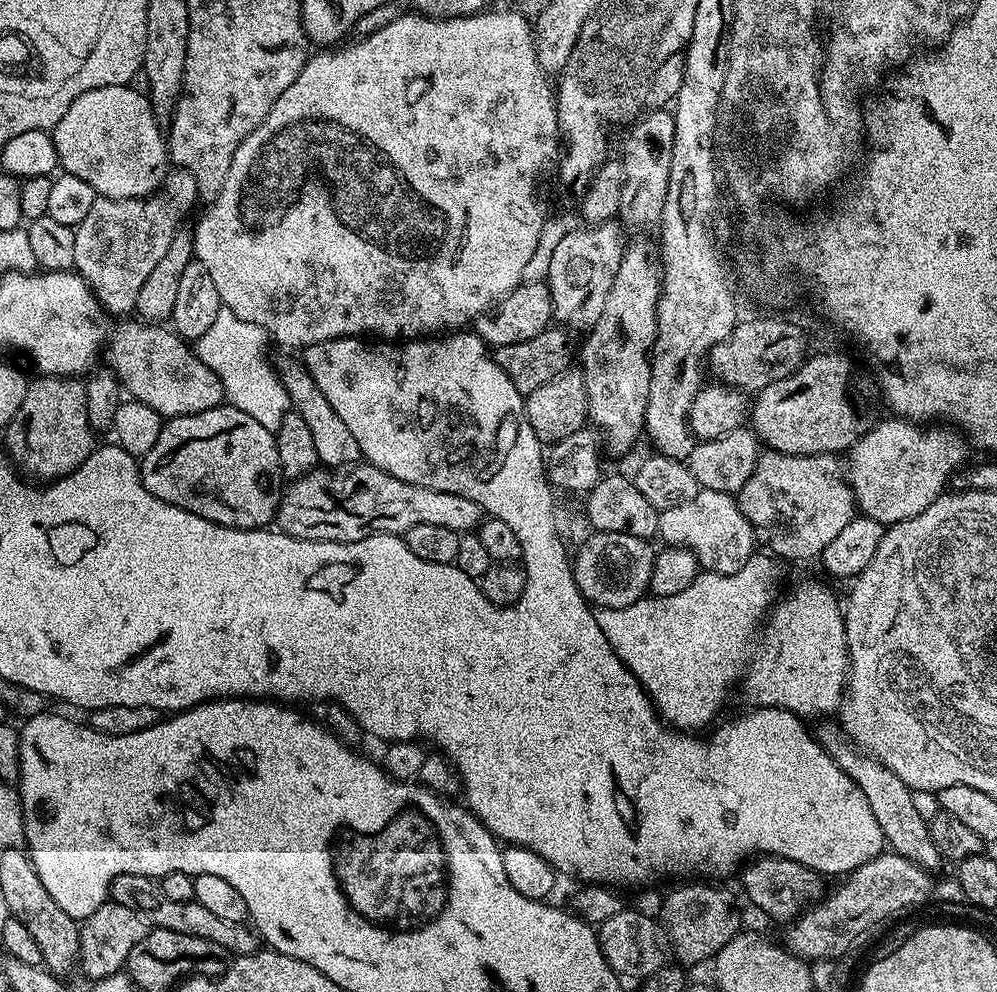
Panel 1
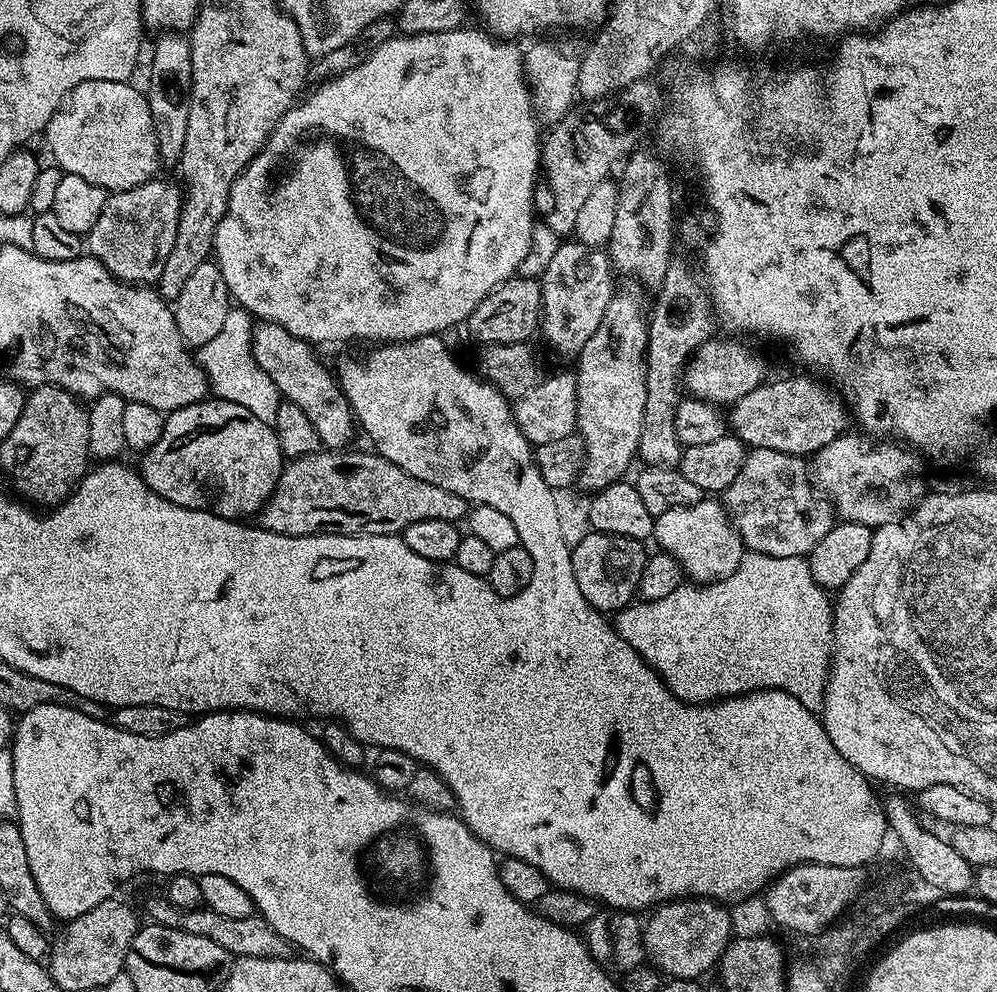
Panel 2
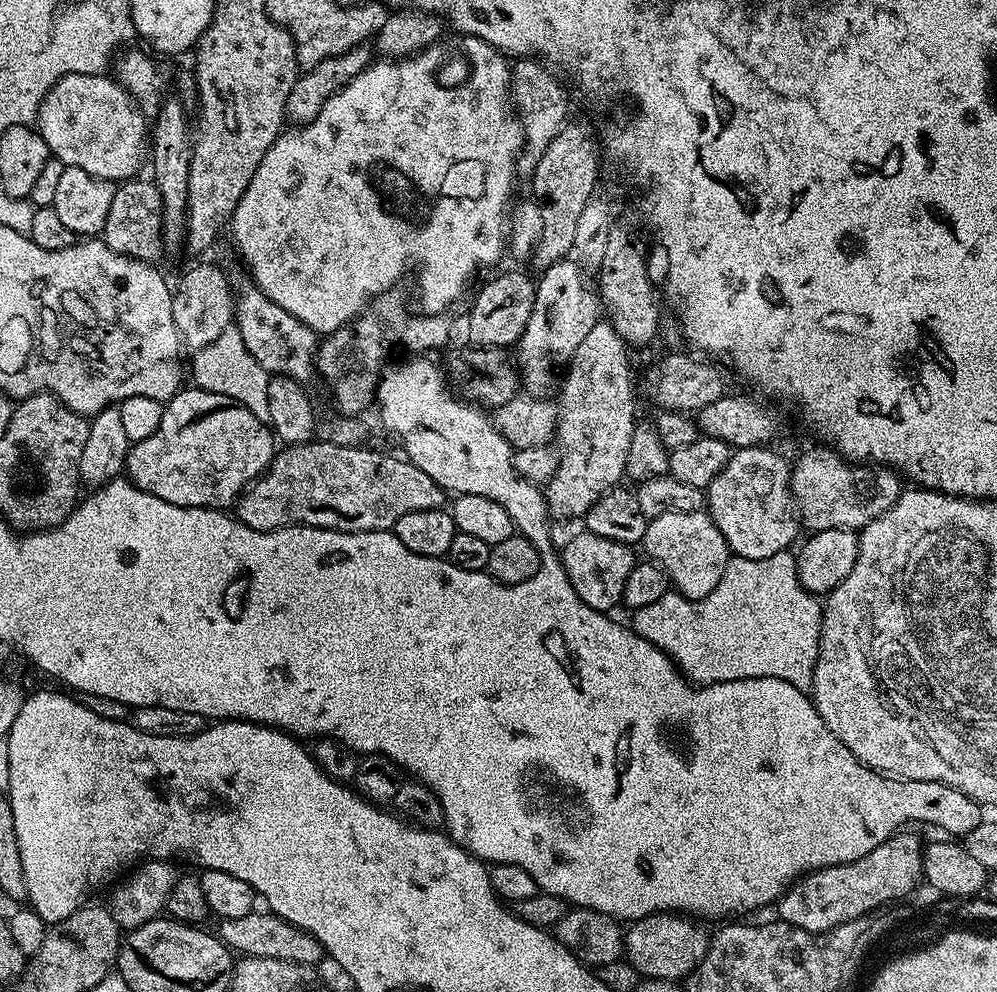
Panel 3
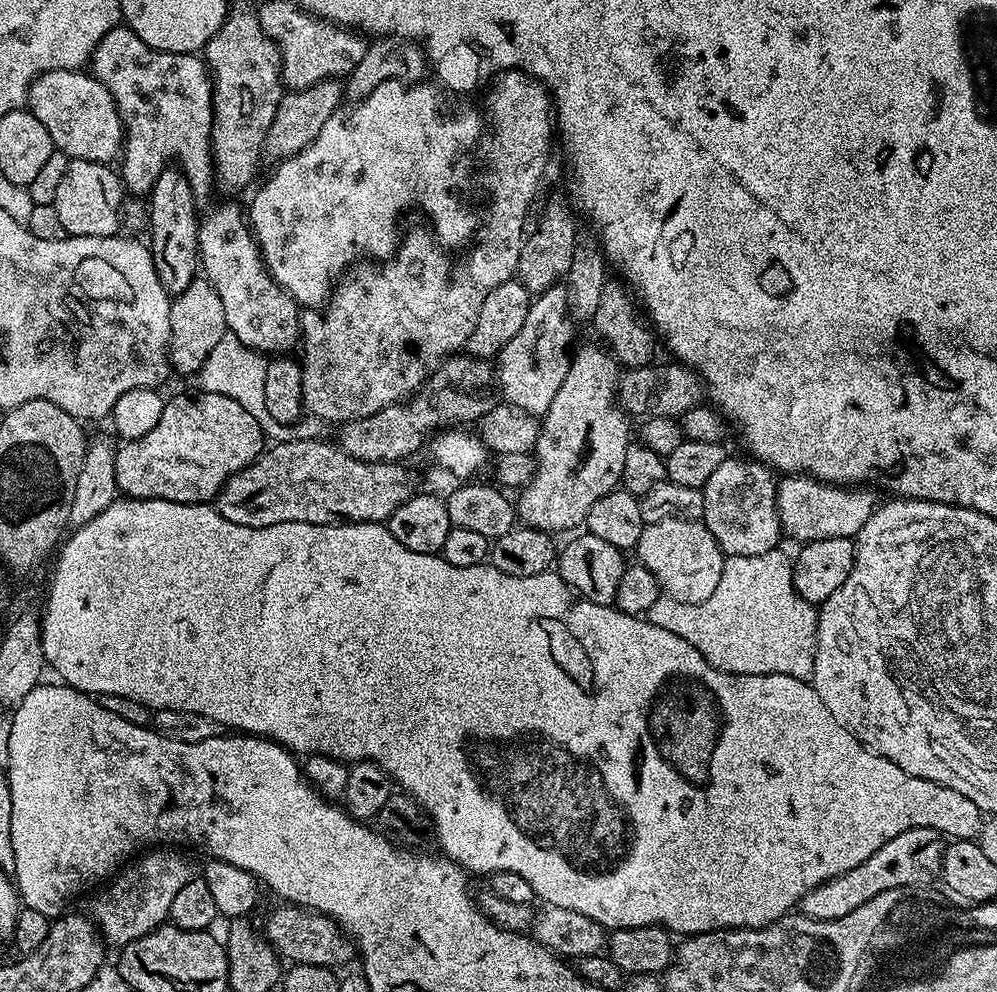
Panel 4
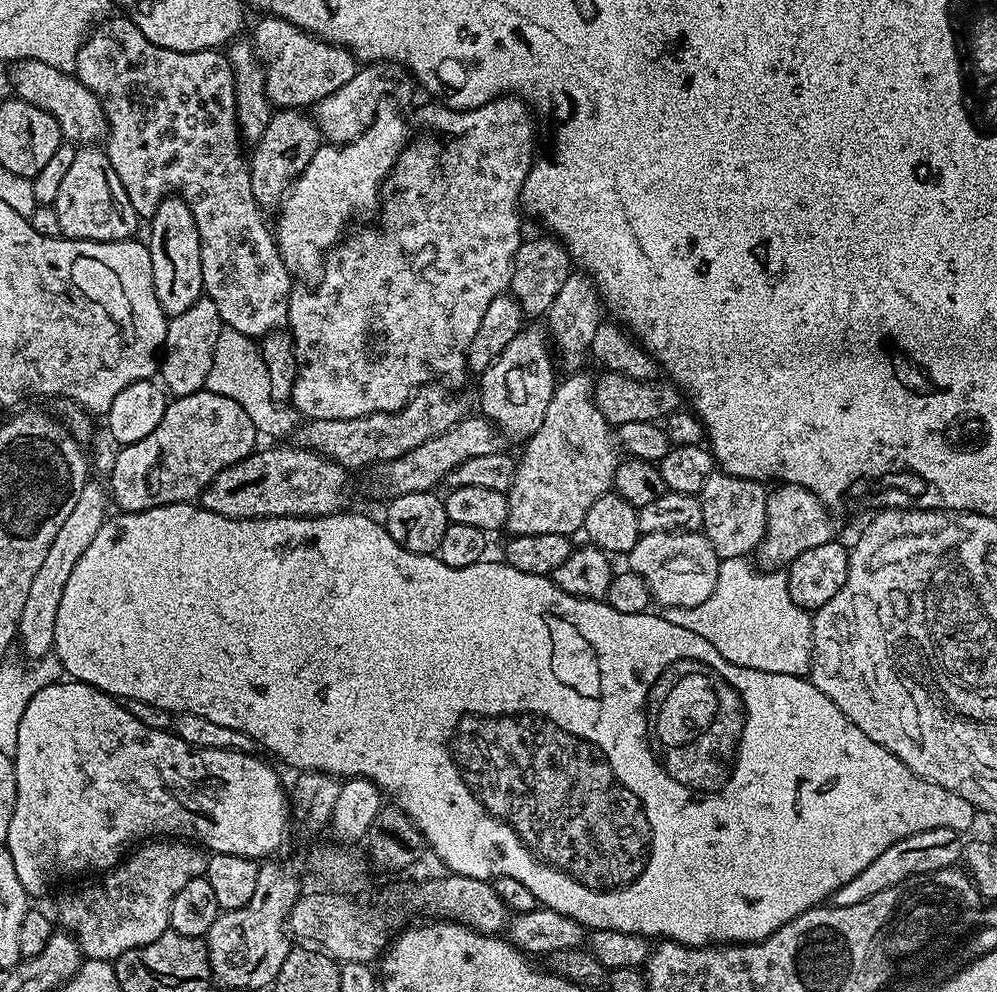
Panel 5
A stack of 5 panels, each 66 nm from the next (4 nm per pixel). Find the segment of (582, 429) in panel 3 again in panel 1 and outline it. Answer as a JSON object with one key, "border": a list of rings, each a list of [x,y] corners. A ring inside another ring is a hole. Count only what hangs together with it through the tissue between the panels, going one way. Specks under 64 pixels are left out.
{"border":[[[657,241],[629,243],[618,266],[618,274],[614,274],[614,286],[610,286],[602,318],[598,318],[595,326],[585,335],[588,337],[584,340],[584,349],[578,352],[578,360],[584,363],[582,373],[588,399],[587,419],[602,430],[603,439],[607,443],[609,440],[616,452],[630,451],[644,432],[646,402],[650,398],[650,353],[656,341],[661,279],[662,265]]]}

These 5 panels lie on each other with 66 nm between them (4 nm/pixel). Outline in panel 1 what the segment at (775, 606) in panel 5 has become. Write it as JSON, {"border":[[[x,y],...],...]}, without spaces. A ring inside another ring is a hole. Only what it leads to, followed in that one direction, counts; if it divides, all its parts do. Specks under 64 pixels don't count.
{"border":[[[754,554],[746,562],[746,566],[742,566],[742,570],[734,570],[734,574],[701,571],[700,575],[694,578],[694,582],[690,582],[690,586],[686,586],[686,590],[681,590],[678,594],[649,595],[647,598],[634,601],[633,604],[625,608],[595,609],[598,626],[602,628],[602,634],[606,634],[610,646],[618,654],[620,661],[636,675],[638,682],[648,693],[648,699],[652,701],[657,713],[665,721],[675,725],[677,729],[696,730],[692,728],[700,728],[715,718],[716,711],[728,696],[728,687],[743,674],[744,667],[748,664],[748,655],[751,652],[752,661],[749,662],[748,669],[744,672],[744,692],[748,695],[749,705],[758,708],[785,708],[788,712],[795,712],[801,718],[809,718],[808,716],[816,716],[819,712],[832,712],[835,708],[837,711],[845,699],[848,682],[848,643],[846,642],[846,626],[844,625],[844,609],[841,601],[836,601],[835,596],[824,585],[815,584],[814,581],[808,580],[805,584],[798,585],[789,596],[782,597],[780,605],[769,614],[768,621],[765,622],[764,629],[761,630],[760,637],[756,640],[756,627],[763,622],[764,615],[767,614],[768,607],[771,606],[772,599],[776,596],[777,561],[771,555],[763,555]]]}

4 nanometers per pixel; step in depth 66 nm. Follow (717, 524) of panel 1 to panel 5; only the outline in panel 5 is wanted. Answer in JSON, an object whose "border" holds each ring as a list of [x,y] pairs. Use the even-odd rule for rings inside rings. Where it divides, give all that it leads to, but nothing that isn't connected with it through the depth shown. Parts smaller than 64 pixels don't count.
{"border":[[[703,531],[699,532],[646,532],[626,554],[627,567],[650,590],[653,601],[661,609],[702,606],[710,594],[714,594],[714,582],[718,582],[720,555],[710,546]]]}

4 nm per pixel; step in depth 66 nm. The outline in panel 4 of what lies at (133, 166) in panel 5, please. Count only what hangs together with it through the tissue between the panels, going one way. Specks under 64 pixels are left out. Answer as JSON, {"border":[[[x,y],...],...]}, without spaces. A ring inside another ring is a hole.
{"border":[[[126,26],[110,29],[94,50],[90,61],[90,74],[110,94],[116,103],[120,121],[124,124],[124,147],[118,164],[121,181],[129,193],[147,197],[158,182],[158,174],[175,162],[190,182],[192,192],[204,198],[216,184],[216,166],[212,163],[212,73],[200,54],[190,52],[163,52],[154,50]],[[220,204],[199,225],[202,272],[222,300],[227,331],[258,353],[291,353],[291,348],[302,340],[301,309],[295,298],[268,273],[245,209],[236,204]]]}

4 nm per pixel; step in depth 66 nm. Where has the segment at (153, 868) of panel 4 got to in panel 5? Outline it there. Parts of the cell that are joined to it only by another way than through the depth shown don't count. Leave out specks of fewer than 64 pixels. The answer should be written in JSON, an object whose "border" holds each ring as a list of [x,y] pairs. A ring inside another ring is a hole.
{"border":[[[180,838],[141,843],[115,868],[103,873],[102,882],[66,893],[56,904],[55,923],[76,939],[81,953],[89,960],[115,962],[126,950],[154,942],[154,938],[169,931],[170,905],[178,890],[202,876],[208,865],[208,856],[192,844],[183,844]]]}

